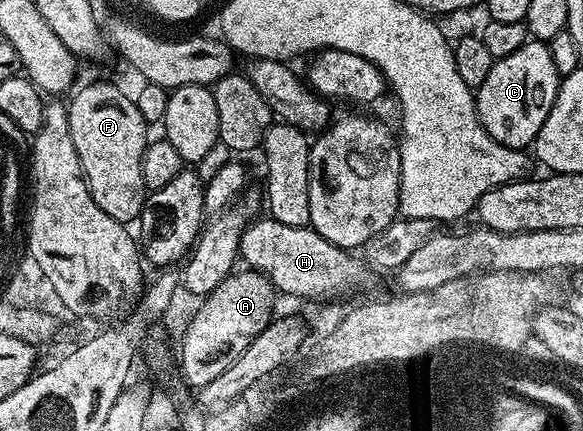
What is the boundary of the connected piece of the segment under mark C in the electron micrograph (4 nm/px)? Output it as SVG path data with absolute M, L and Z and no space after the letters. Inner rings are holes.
M528 40L512 56L497 59L492 72L488 72L488 80L480 84L474 99L480 124L492 140L513 150L526 150L540 132L540 124L548 120L548 112L552 112L559 81L549 45Z

